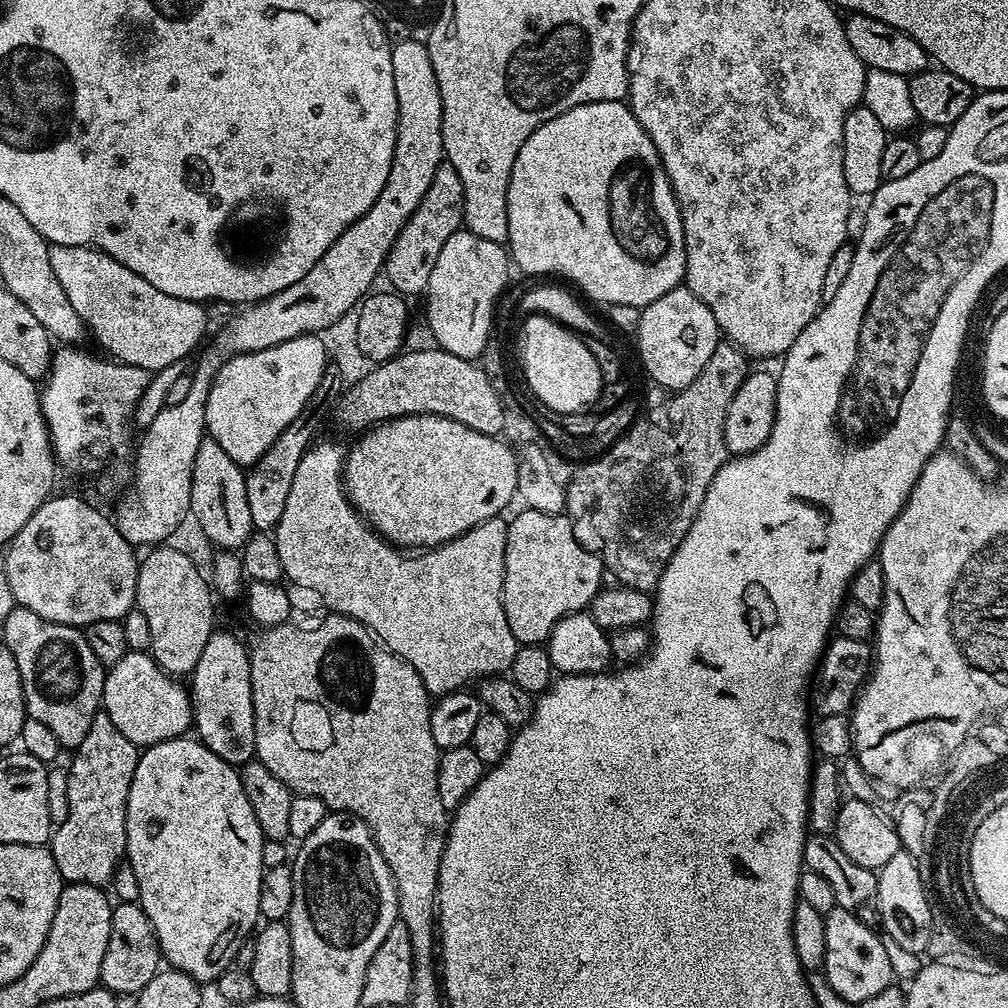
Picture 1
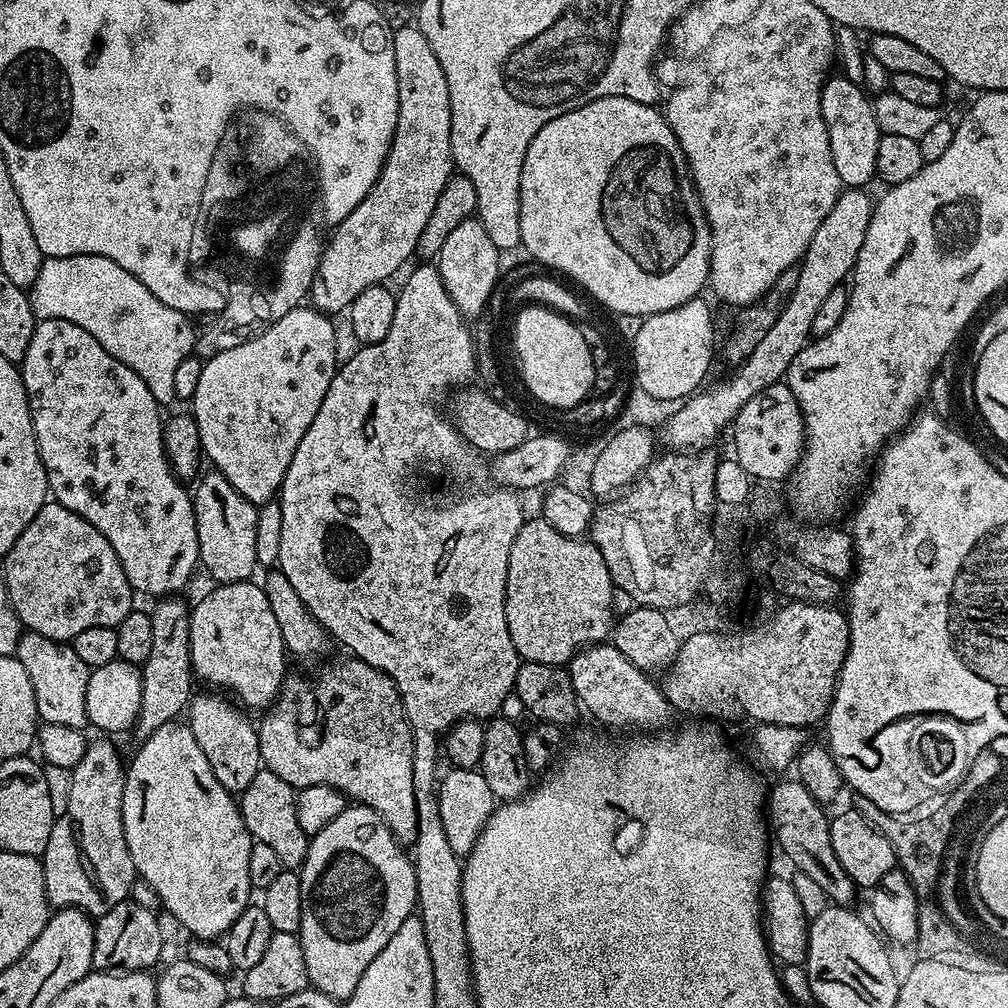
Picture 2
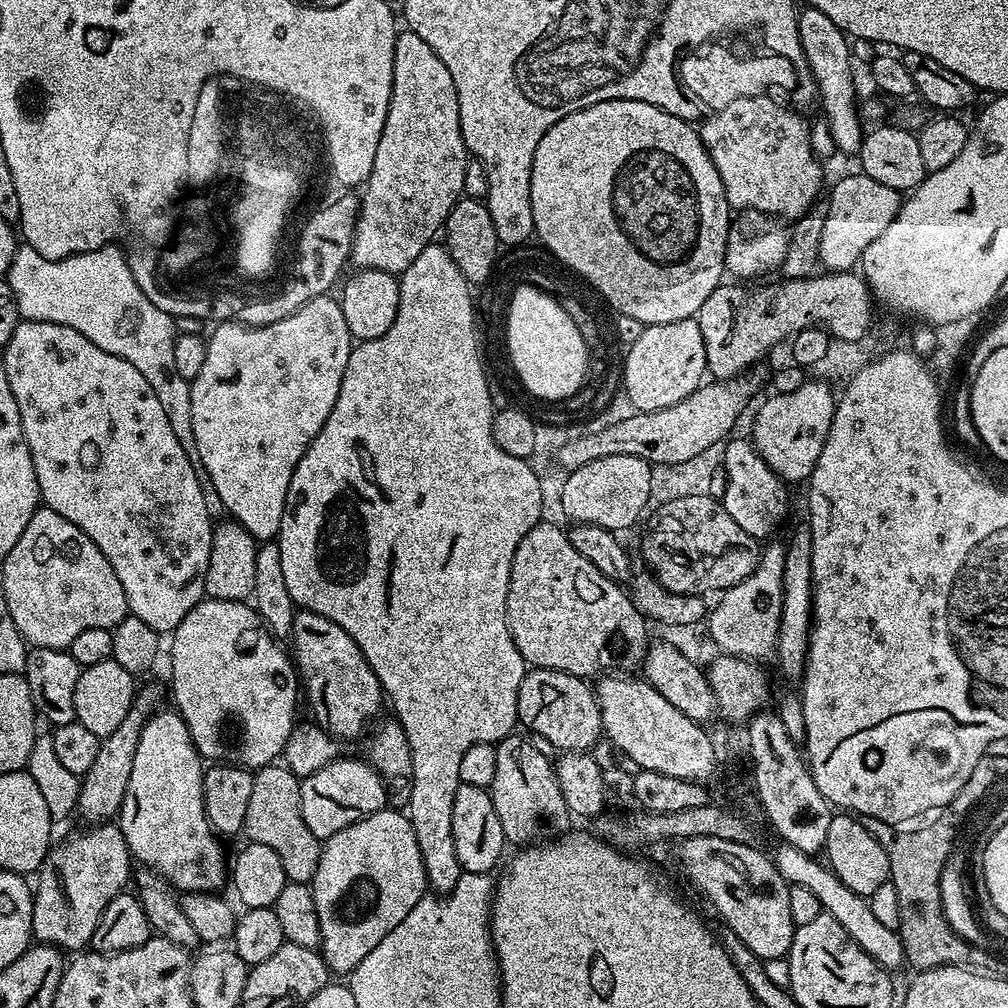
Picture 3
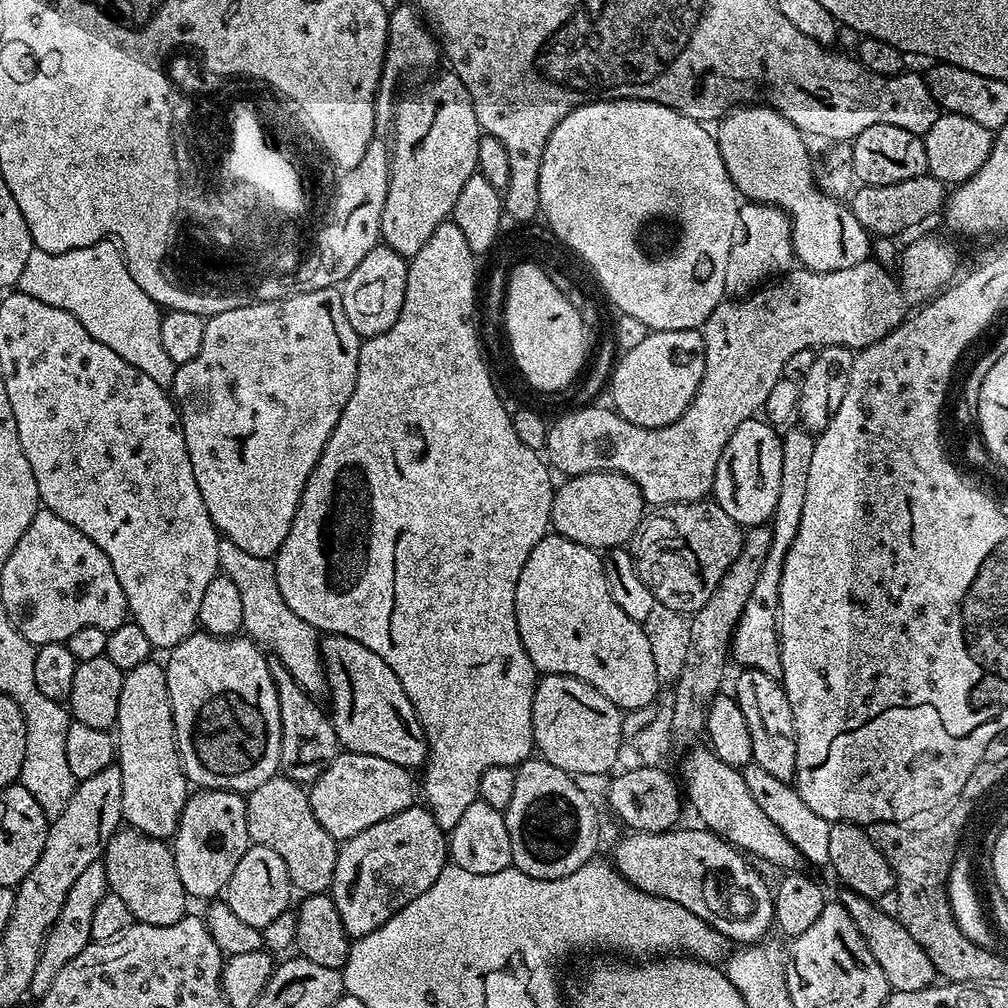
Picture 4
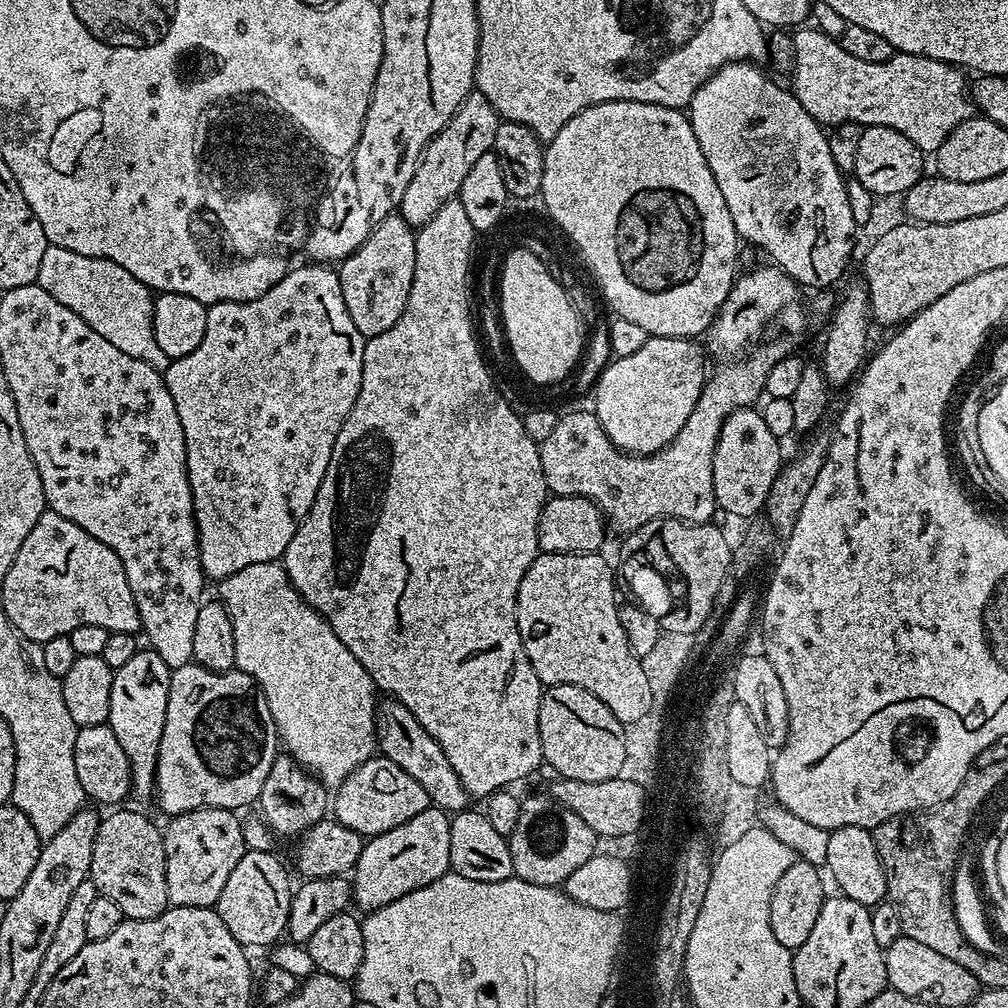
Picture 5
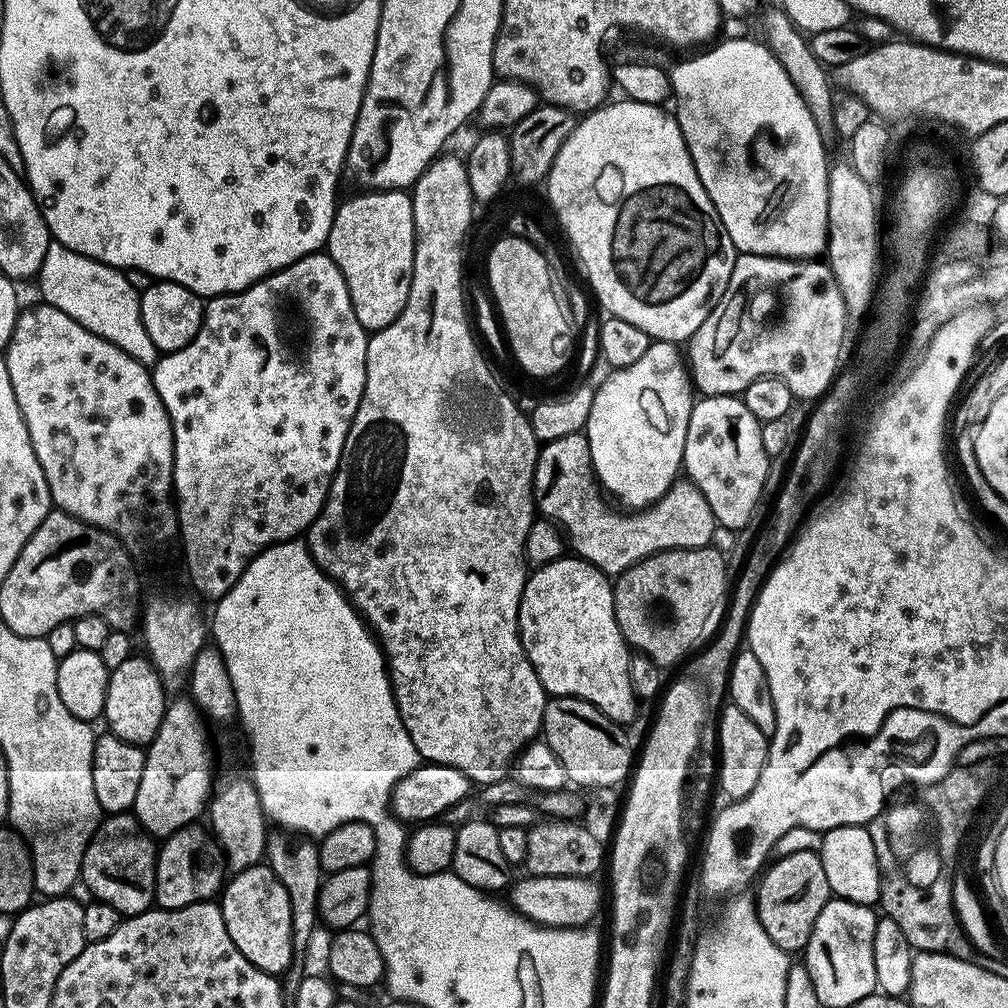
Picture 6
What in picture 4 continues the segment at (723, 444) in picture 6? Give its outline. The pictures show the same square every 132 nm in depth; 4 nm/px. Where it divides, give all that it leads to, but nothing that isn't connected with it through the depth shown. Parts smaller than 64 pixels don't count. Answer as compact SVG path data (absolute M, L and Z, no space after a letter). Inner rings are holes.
M749 418L738 426L738 430L734 430L730 442L726 442L722 450L722 458L718 458L718 466L712 479L715 503L720 504L722 510L726 510L726 514L730 514L730 518L734 518L734 522L745 529L767 525L776 510L778 481L782 479L782 446L781 437L778 432L776 436L775 431L777 432L777 429L771 423L760 418Z

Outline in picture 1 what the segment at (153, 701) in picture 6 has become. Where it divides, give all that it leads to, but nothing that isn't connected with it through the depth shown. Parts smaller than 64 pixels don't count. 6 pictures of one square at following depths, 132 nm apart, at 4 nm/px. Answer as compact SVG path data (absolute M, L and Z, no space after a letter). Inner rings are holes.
M188 739L163 740L157 744L147 745L140 752L140 760L136 763L134 778L130 782L130 794L126 806L126 864L133 868L134 876L138 880L140 895L138 903L146 918L150 918L150 926L154 926L160 943L161 957L171 967L178 969L179 972L185 972L197 982L205 982L204 980L214 982L227 968L235 965L238 950L253 935L261 919L258 910L258 890L262 890L265 870L262 862L262 846L266 838L262 834L262 826L258 826L258 818L254 818L254 810L250 806L250 798L246 798L246 790L242 790L239 771L222 758L218 758L218 754L214 754L205 744L201 744L199 739Z

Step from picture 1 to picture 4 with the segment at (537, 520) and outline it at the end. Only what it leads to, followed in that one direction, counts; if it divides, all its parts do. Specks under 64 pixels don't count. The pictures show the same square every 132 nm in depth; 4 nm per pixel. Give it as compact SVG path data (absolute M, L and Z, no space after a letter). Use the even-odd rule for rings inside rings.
M549 534L530 550L516 587L516 621L526 654L537 673L573 676L598 690L621 710L647 708L660 686L645 625L625 614L610 594L601 553L565 536Z

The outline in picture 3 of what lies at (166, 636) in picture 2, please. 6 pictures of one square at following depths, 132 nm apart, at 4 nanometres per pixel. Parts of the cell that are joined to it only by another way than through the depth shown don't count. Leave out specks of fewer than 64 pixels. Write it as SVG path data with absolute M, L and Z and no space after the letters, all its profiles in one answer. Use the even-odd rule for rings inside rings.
M148 684L139 689L136 697L132 699L130 714L122 718L122 726L114 730L114 734L103 737L100 741L98 755L94 758L94 763L90 765L90 770L80 782L80 797L76 803L76 812L82 819L88 820L89 825L96 826L101 822L108 822L119 813L126 786L130 782L130 770L134 770L134 750L138 750L138 738L144 729L144 723L148 717L157 711L160 700L160 692L154 685Z

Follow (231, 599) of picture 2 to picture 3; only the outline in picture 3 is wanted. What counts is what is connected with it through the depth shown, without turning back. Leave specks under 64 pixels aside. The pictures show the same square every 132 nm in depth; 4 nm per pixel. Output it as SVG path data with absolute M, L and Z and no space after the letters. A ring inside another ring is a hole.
M201 598L182 618L182 622L177 626L176 631L171 633L172 640L172 696L176 699L175 711L179 712L181 718L186 722L188 733L192 739L192 745L201 757L208 762L223 762L228 766L239 766L249 770L265 768L267 764L273 763L283 753L284 743L288 740L289 733L292 732L296 720L296 690L298 694L298 675L289 653L279 648L277 637L269 632L264 620L256 613L255 607L251 603L243 600L210 600Z

